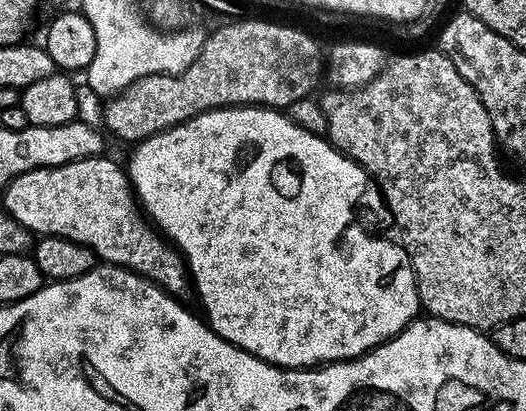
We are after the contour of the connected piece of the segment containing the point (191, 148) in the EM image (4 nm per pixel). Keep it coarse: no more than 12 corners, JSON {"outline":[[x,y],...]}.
{"outline":[[212,108],[127,171],[209,327],[276,368],[418,319],[366,172]]}

